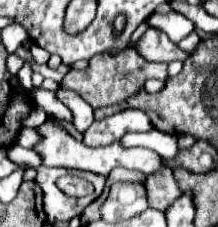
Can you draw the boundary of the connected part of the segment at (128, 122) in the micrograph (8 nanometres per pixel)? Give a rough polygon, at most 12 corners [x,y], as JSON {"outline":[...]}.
{"outline":[[128,109],[94,121],[83,133],[89,147],[106,146],[128,131],[150,131],[144,111]]}

